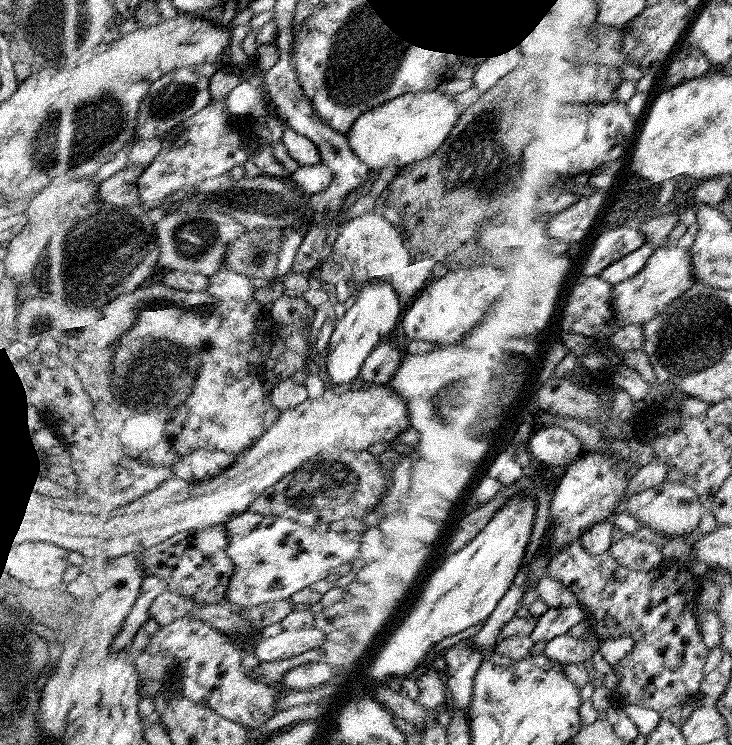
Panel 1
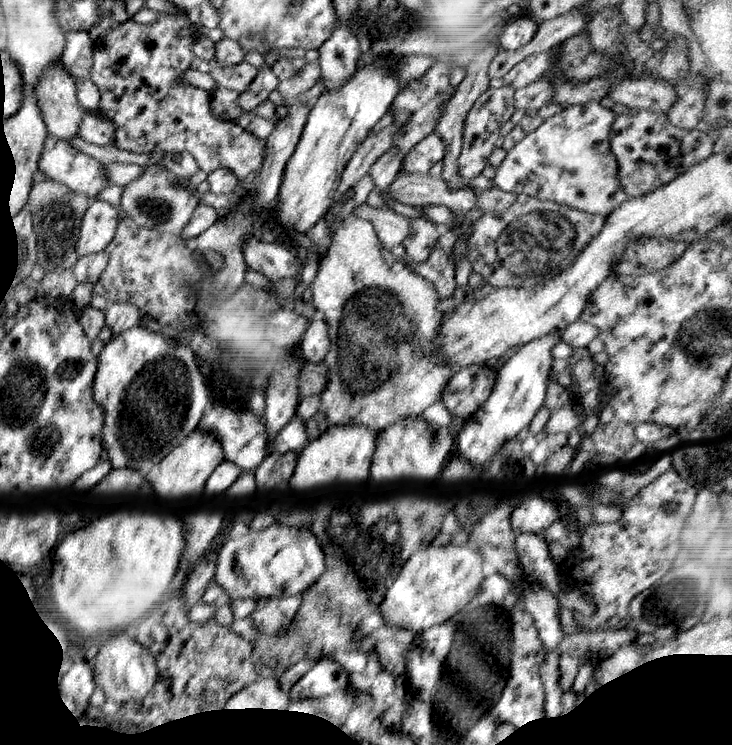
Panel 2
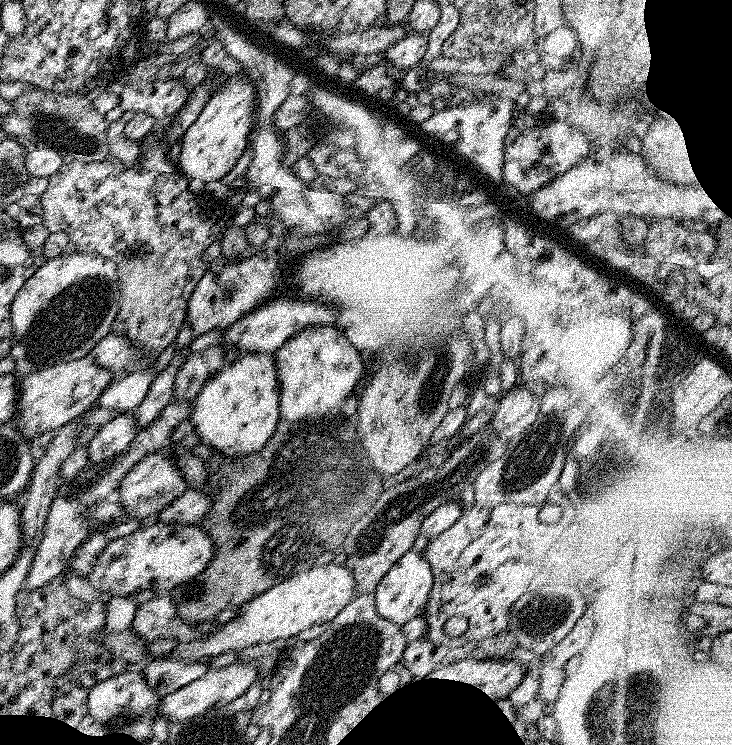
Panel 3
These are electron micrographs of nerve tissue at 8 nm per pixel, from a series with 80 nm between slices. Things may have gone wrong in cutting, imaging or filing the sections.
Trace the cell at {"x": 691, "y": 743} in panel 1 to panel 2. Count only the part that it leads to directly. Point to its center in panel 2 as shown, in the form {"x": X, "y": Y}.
{"x": 81, "y": 16}

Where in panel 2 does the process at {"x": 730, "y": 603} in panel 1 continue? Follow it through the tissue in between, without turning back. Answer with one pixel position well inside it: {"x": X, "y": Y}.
{"x": 55, "y": 93}

